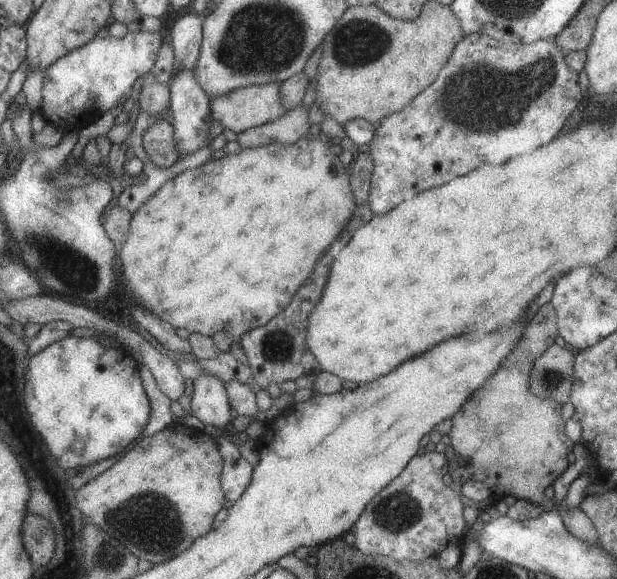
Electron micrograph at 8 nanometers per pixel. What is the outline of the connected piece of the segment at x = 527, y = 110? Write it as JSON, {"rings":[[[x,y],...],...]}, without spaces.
{"rings":[[[485,34],[464,35],[433,83],[413,97],[401,111],[381,118],[375,126],[368,143],[373,163],[368,204],[374,215],[393,209],[420,191],[465,175],[479,163],[503,163],[511,155],[523,155],[525,151],[549,143],[583,97],[577,72],[567,67],[564,57],[553,38],[517,45],[497,41]]]}

